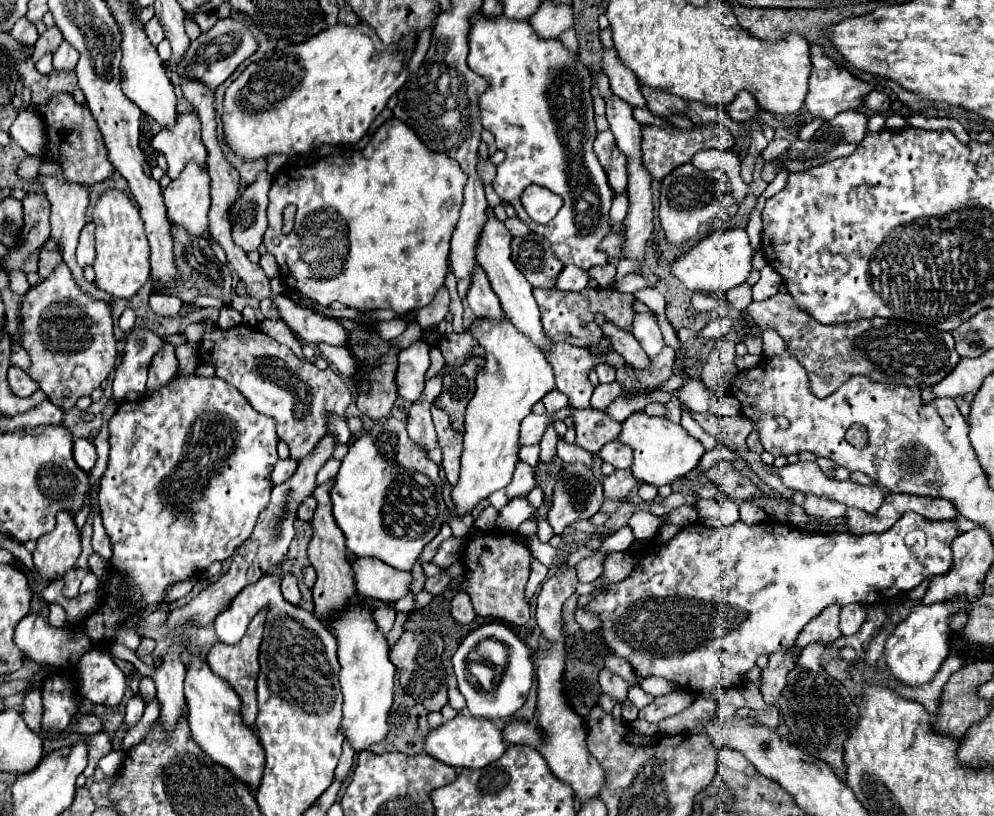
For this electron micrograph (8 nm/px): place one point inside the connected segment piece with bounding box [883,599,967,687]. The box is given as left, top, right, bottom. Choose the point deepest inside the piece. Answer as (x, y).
(914, 653)

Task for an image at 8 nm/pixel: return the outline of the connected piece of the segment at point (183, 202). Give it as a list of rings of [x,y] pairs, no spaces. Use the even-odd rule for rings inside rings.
[[[189,163],[183,173],[173,179],[163,191],[167,217],[175,227],[193,233],[195,237],[213,241],[209,233],[209,175],[197,163]]]

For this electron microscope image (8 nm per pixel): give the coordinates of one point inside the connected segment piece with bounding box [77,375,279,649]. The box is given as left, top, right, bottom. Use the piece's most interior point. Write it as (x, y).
(189, 471)

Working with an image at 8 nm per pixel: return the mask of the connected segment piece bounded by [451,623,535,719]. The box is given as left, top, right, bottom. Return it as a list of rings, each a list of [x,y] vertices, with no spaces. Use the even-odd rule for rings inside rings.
[[[487,623],[487,625],[481,625],[479,629],[475,629],[473,633],[469,633],[461,641],[461,645],[455,651],[451,661],[455,677],[457,677],[457,687],[463,693],[463,697],[467,699],[467,709],[471,711],[473,717],[483,717],[483,719],[507,719],[507,717],[511,717],[525,703],[527,693],[529,693],[531,683],[533,683],[533,675],[535,675],[535,667],[531,663],[529,647],[503,623]],[[489,637],[501,641],[509,649],[509,663],[507,663],[507,671],[503,673],[503,679],[499,681],[499,685],[493,687],[491,691],[483,691],[479,687],[471,685],[471,681],[467,679],[467,655],[477,643],[481,643],[483,639],[489,639]]]

